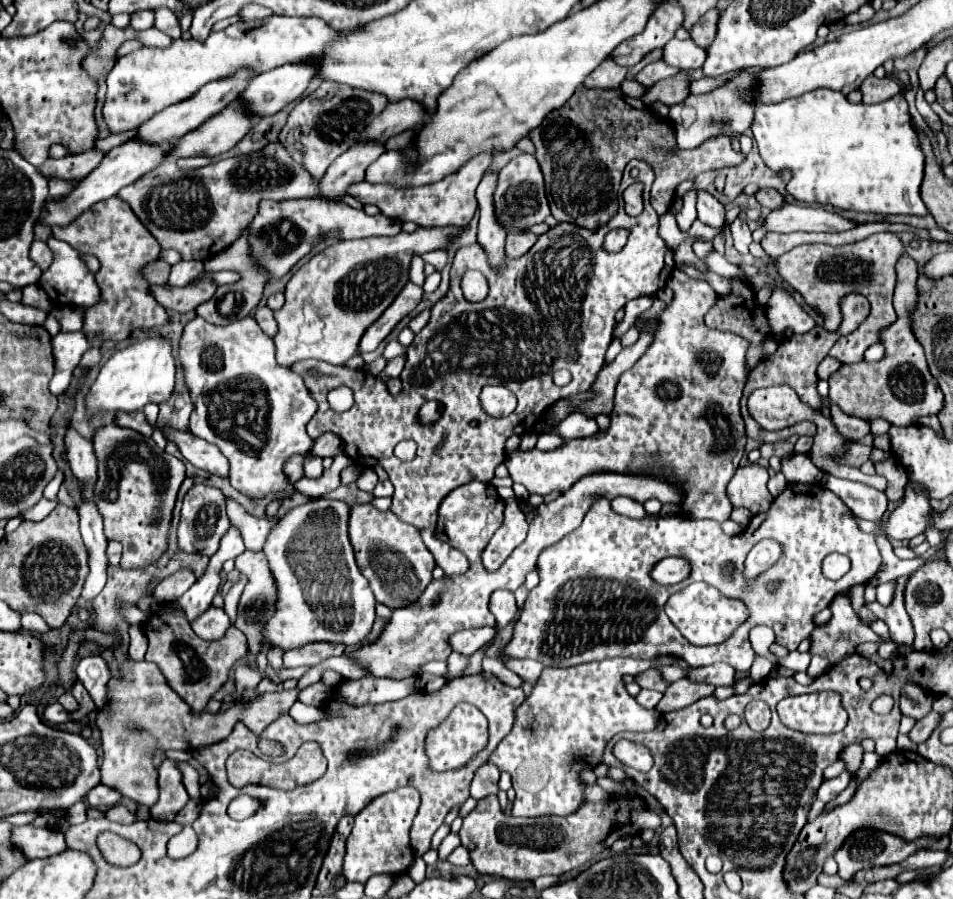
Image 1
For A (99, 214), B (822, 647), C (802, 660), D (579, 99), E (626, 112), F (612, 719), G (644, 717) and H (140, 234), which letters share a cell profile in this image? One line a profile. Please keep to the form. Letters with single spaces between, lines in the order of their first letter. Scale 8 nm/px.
A H
B
C
D E
F G

